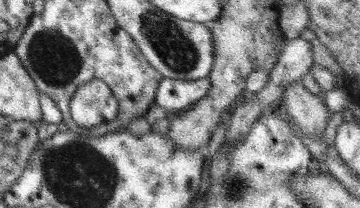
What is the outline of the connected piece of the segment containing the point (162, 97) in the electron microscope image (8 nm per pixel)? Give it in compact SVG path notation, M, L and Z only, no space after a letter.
M208 77L189 81L163 78L155 94L155 104L165 109L169 116L176 116L205 97L211 88Z

